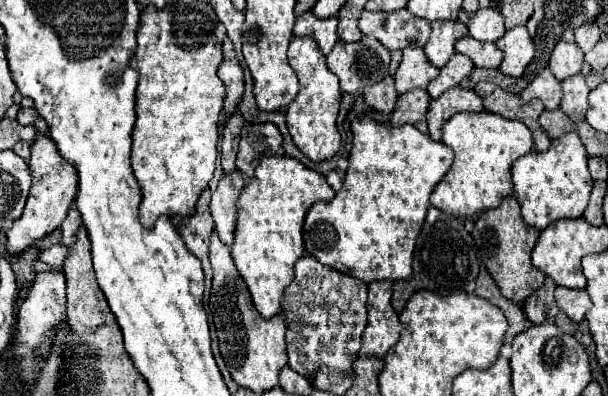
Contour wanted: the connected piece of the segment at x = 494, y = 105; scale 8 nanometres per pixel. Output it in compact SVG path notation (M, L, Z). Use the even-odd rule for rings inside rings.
M479 82L475 86L475 92L483 98L483 106L487 112L495 112L511 120L521 120L533 132L533 142L535 142L537 152L545 152L549 148L551 140L547 132L537 124L537 118L543 112L543 102L531 100L525 104L519 96L505 92L493 82Z

